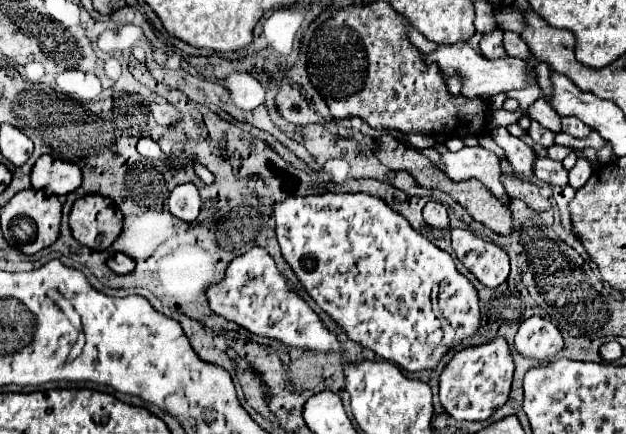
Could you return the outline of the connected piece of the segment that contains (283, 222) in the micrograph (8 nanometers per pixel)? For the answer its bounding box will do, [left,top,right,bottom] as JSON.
[275,193,481,373]

